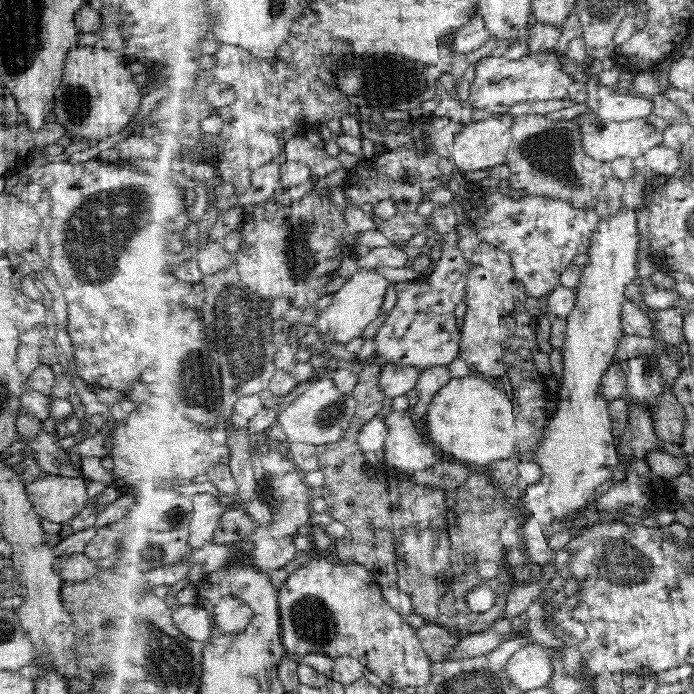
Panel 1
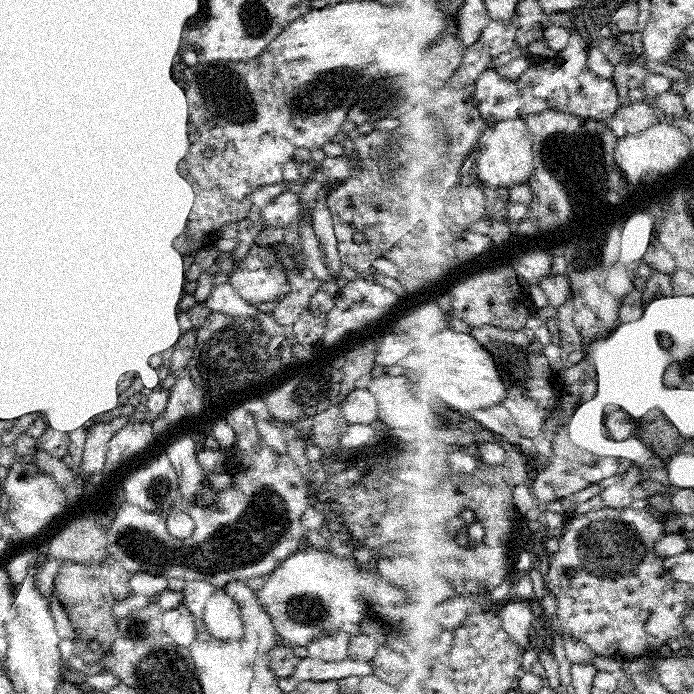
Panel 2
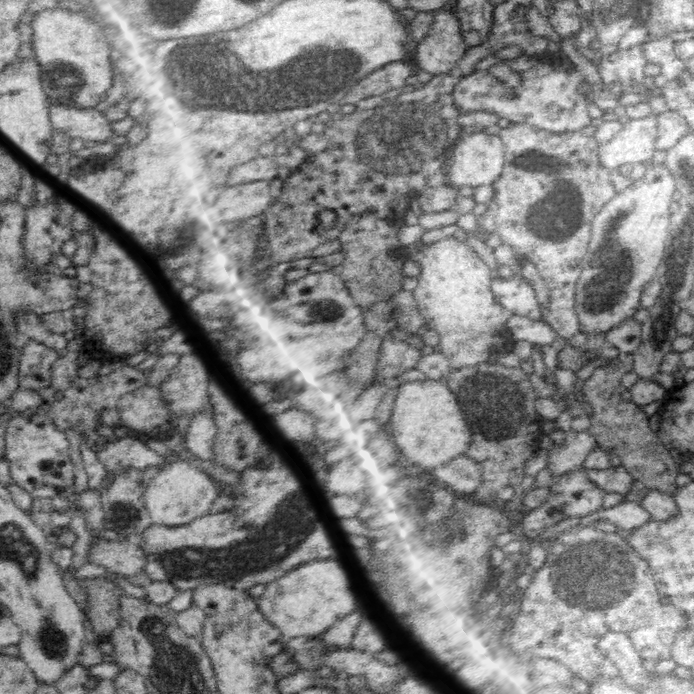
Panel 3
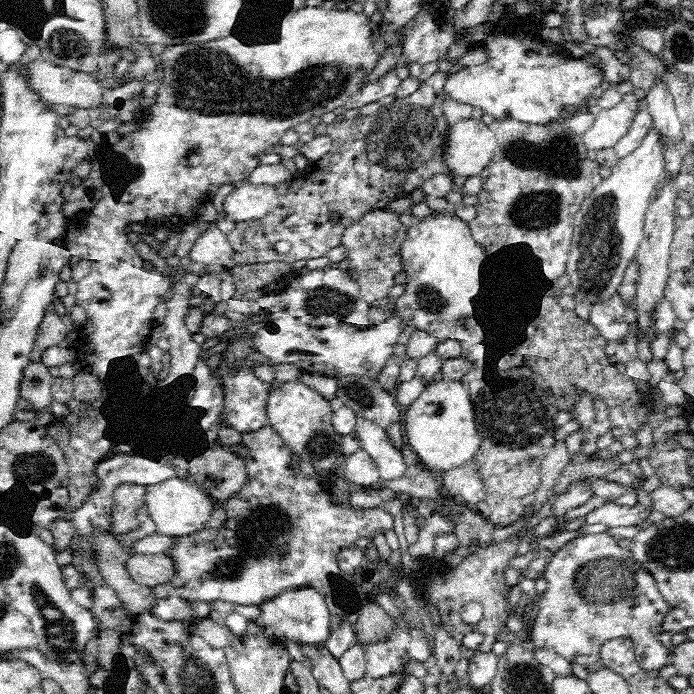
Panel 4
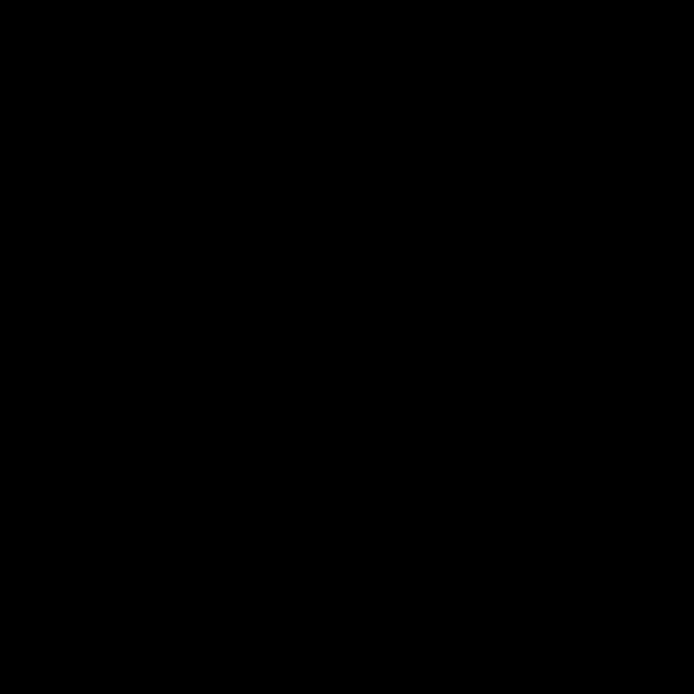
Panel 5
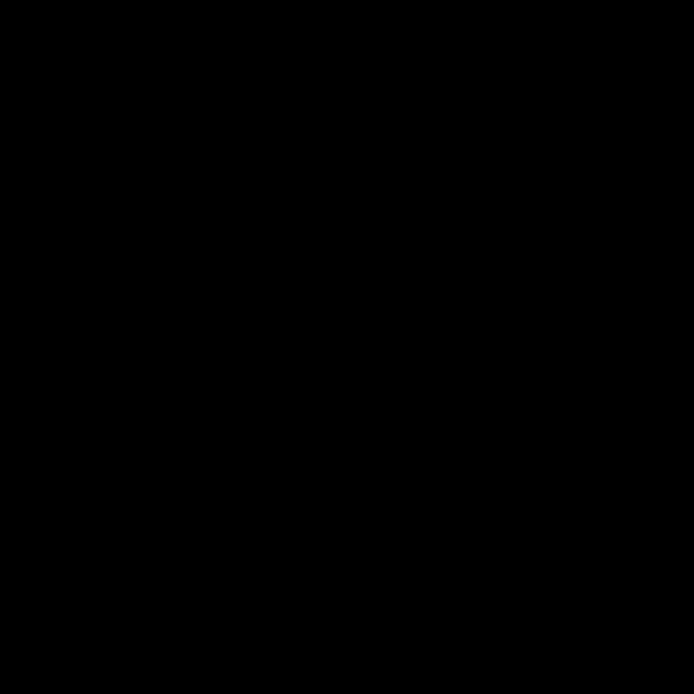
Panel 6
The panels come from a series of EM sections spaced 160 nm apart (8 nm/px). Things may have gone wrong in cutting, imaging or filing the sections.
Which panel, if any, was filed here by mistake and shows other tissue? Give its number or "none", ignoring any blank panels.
none

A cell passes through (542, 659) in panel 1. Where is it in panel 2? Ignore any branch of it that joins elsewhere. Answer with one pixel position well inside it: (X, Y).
(517, 620)

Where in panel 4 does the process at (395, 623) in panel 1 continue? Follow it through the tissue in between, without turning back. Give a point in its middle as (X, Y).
(306, 616)

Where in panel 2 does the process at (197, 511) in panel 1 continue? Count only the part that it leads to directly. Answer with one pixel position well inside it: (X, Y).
(182, 452)

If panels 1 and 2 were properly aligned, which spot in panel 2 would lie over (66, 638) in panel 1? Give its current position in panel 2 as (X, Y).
(53, 633)

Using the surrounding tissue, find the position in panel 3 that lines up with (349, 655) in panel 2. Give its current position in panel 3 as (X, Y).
(358, 649)

